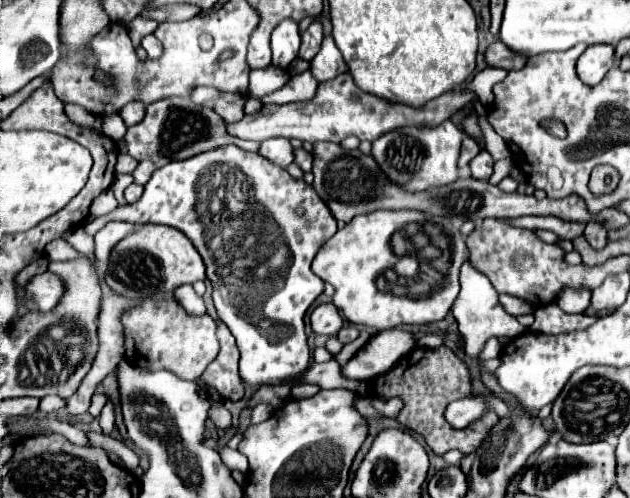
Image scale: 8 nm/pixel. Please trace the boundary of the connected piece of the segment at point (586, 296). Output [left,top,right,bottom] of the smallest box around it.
[556,290,590,312]

